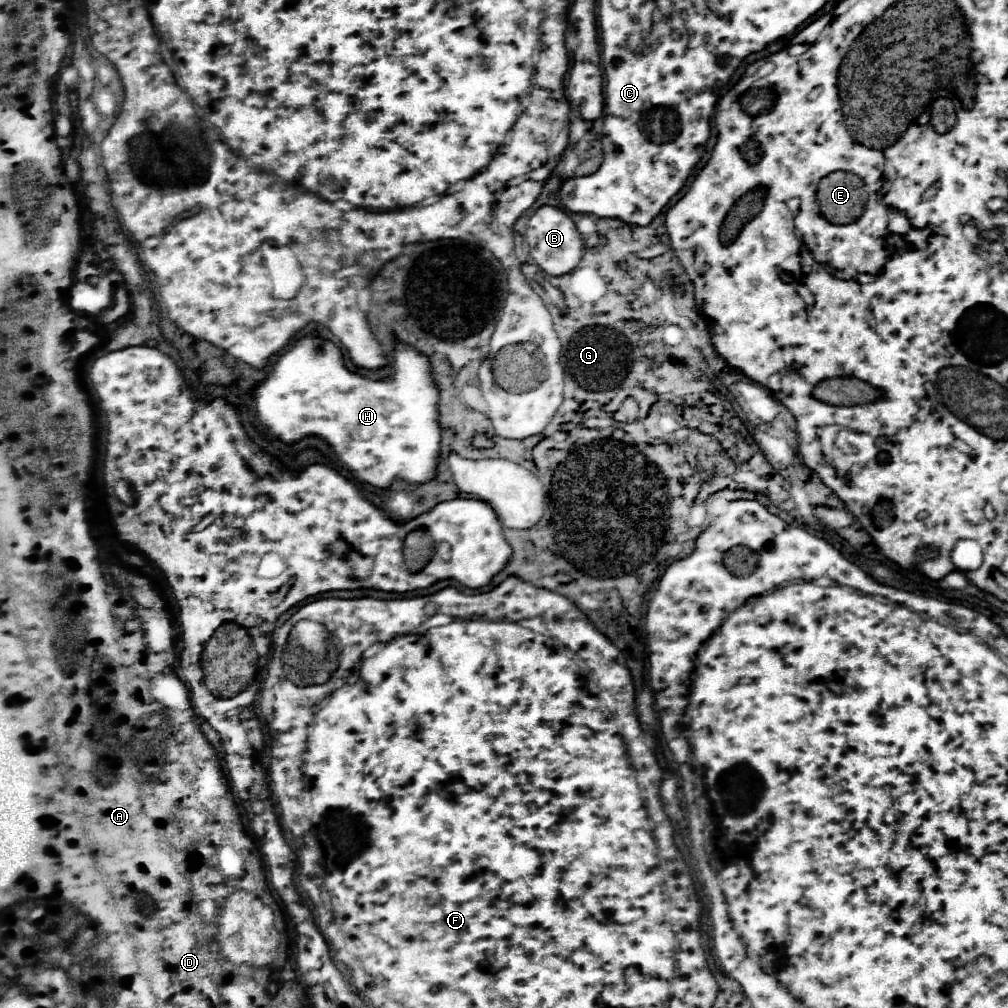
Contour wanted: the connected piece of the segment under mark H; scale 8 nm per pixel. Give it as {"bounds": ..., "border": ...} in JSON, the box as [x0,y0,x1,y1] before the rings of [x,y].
{"bounds":[254,334,440,488],"border":[[[314,334],[304,336],[290,352],[280,356],[270,376],[260,386],[256,386],[254,398],[258,420],[286,444],[298,442],[310,434],[324,438],[360,482],[368,482],[376,488],[388,488],[394,478],[402,478],[410,484],[428,482],[436,474],[436,462],[440,454],[438,388],[430,374],[430,362],[414,346],[396,342],[392,368],[394,376],[388,380],[374,382],[370,378],[362,378],[360,374],[348,372],[342,362],[342,352],[336,344],[318,340]]]}

